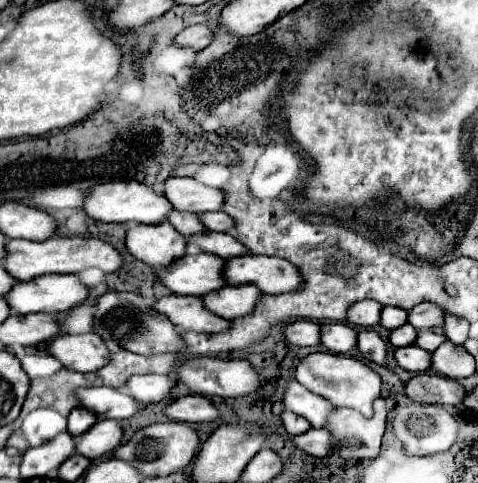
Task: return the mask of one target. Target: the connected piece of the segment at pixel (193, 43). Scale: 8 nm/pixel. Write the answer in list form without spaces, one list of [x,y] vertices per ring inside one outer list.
[[[193,25],[193,27],[183,29],[175,37],[175,43],[185,45],[185,47],[193,47],[193,49],[205,49],[207,45],[211,45],[213,39],[215,39],[215,33],[207,25]]]

